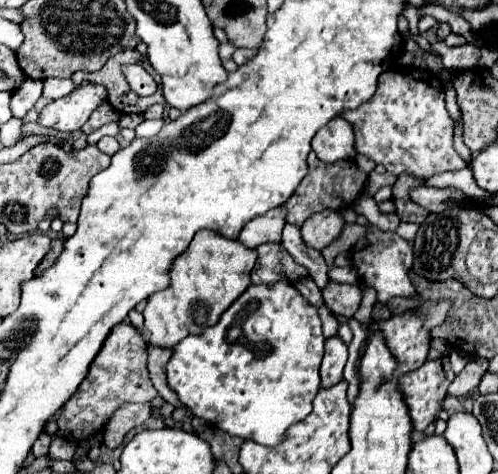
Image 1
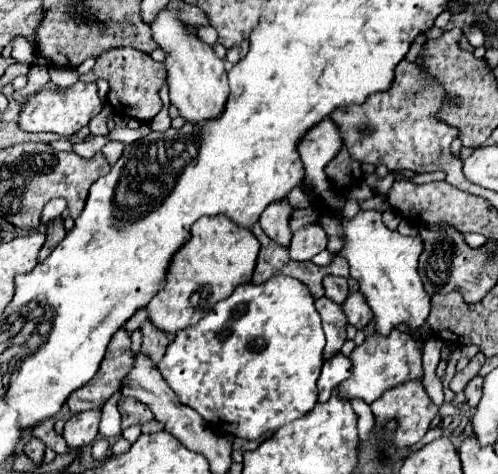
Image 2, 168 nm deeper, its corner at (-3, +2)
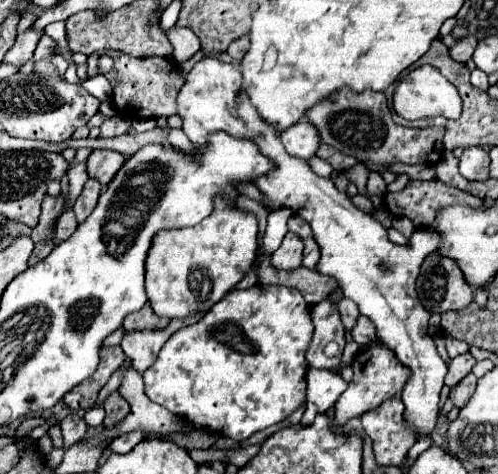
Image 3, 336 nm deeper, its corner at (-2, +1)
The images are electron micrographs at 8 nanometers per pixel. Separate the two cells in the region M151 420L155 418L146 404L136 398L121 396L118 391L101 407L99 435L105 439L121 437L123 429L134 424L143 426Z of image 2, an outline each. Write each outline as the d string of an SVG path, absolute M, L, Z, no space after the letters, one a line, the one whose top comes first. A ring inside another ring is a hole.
M120 391L112 394L110 399L101 407L101 420L99 422L100 438L121 437L121 416L118 410L118 400L121 398Z
M121 396L118 400L118 410L121 416L121 427L123 429L134 424L143 426L151 420L155 420L153 412L136 398Z

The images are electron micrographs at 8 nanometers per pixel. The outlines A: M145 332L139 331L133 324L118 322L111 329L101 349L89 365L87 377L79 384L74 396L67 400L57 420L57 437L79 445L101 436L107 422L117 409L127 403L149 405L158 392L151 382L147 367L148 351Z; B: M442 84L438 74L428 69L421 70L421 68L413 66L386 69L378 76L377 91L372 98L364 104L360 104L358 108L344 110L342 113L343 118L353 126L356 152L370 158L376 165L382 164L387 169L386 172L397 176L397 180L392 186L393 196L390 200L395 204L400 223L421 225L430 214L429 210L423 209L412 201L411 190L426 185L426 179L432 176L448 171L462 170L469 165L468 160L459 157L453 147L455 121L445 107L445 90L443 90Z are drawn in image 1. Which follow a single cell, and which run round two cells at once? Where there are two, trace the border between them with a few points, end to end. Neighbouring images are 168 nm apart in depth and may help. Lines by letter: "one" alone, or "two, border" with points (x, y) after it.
A: one
B: two, border (397, 176), (400, 173), (408, 173), (425, 179)

